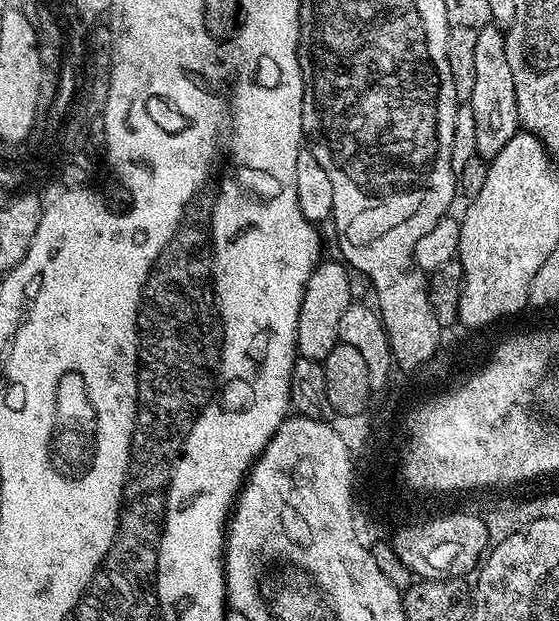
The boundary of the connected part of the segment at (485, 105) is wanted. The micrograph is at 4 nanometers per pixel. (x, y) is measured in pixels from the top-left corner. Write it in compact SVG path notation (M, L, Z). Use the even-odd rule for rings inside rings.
M488 25L480 28L476 36L476 84L472 87L472 96L468 105L472 108L472 116L476 116L476 148L477 155L484 159L492 159L512 140L514 134L519 133L520 123L516 108L516 88L512 84L512 68L508 68L508 52L506 51L506 36L503 27Z

